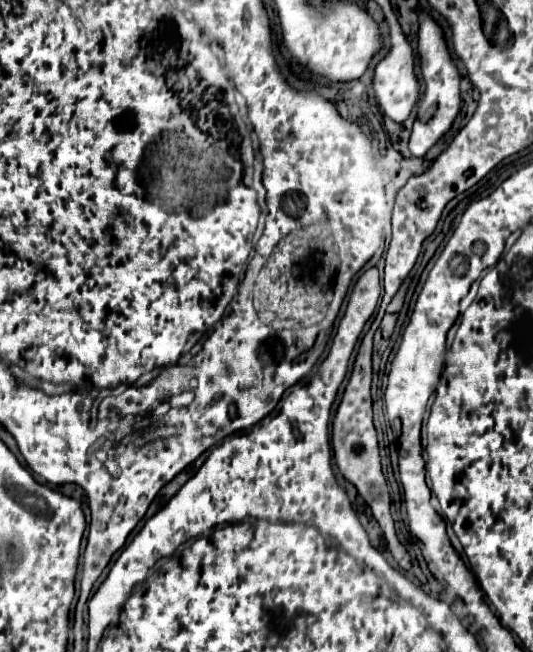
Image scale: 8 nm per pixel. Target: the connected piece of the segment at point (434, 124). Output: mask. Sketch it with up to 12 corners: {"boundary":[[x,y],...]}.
{"boundary":[[420,13],[424,97],[410,153],[426,151],[460,111],[460,73],[442,29]]}

